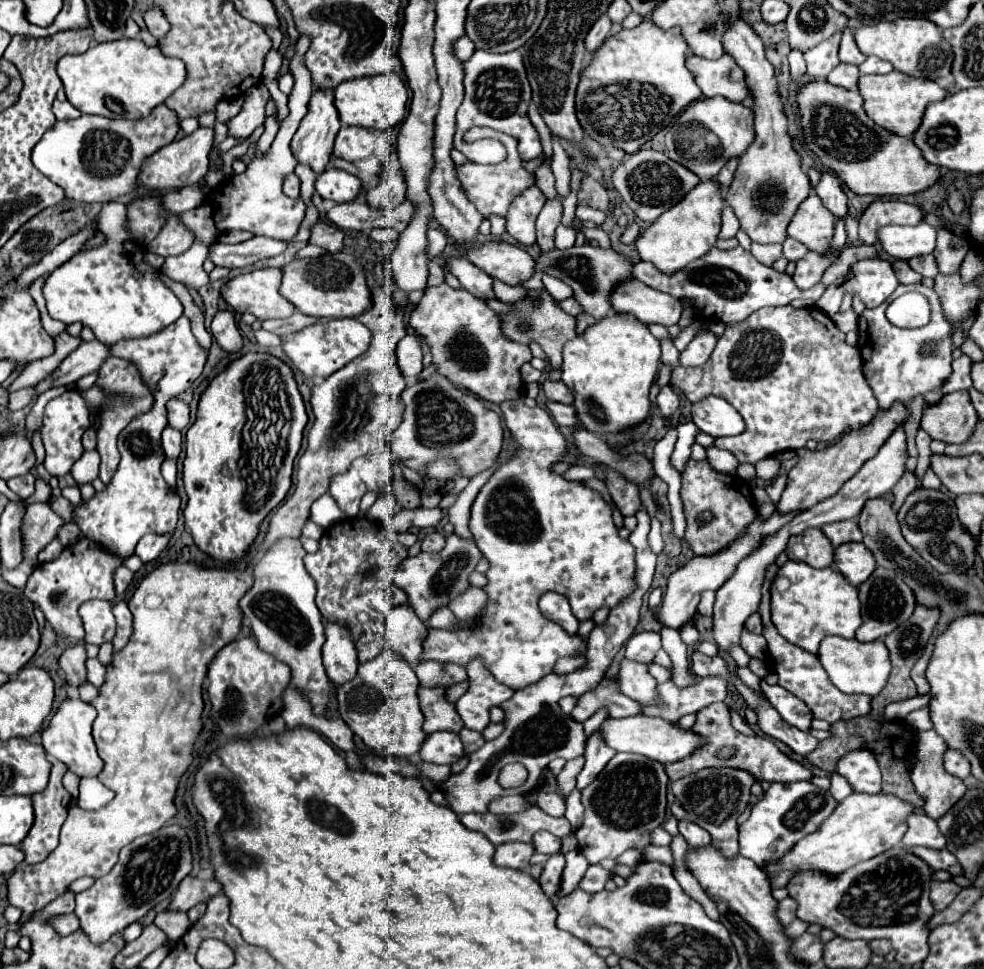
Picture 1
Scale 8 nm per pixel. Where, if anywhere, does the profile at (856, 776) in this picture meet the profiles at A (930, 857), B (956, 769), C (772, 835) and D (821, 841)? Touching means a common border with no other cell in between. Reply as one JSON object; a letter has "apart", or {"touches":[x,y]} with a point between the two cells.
{"A":"apart","B":"apart","C":"apart","D":{"touches":[866,792]}}

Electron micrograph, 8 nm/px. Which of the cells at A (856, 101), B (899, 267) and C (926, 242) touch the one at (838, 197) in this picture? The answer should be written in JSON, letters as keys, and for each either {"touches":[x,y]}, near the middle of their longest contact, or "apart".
{"A":{"touches":[834,174]},"B":"apart","C":"apart"}

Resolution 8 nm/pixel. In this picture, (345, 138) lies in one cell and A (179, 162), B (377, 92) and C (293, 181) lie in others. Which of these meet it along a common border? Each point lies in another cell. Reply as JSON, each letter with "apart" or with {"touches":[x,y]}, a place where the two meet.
{"A":"apart","B":{"touches":[355,126]},"C":"apart"}

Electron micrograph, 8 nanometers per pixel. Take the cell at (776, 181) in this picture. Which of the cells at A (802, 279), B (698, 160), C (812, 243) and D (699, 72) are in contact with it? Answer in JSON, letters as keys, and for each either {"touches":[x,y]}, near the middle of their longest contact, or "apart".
{"A":"apart","B":{"touches":[754,132]},"C":{"touches":[795,212]},"D":{"touches":[742,71]}}

